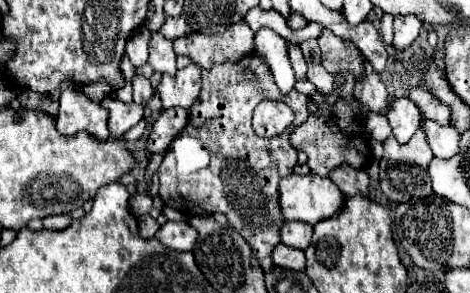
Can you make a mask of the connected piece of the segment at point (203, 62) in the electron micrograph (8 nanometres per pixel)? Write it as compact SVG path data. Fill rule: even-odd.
M246 21L234 23L220 35L202 35L192 33L174 41L176 55L190 57L192 63L202 69L210 69L212 65L238 61L250 53L254 45L254 33Z

